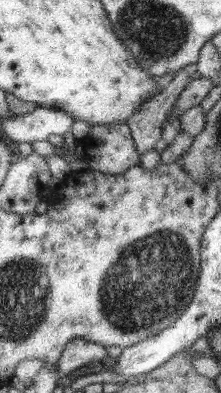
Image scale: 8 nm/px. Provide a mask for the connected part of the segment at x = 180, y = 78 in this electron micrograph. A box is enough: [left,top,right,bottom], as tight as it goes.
[126,63,196,156]

